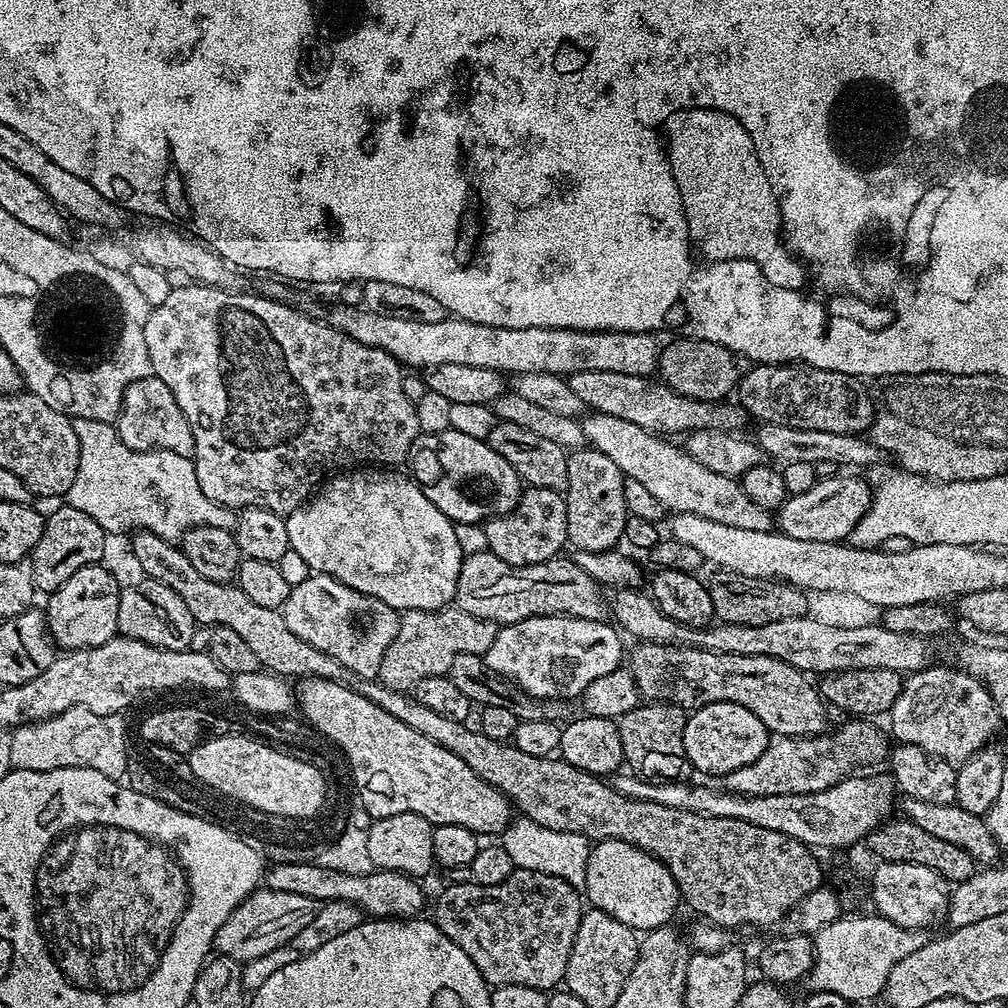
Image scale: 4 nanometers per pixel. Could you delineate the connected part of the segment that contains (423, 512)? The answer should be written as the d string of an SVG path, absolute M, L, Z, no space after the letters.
M400 470L352 471L333 475L327 481L329 484L325 483L304 507L287 513L289 549L294 556L296 552L302 563L309 564L313 573L323 574L357 592L378 598L391 608L435 612L445 607L456 595L460 563L466 555L456 537L457 525L442 514L430 498L426 498L415 480L405 473L404 477Z

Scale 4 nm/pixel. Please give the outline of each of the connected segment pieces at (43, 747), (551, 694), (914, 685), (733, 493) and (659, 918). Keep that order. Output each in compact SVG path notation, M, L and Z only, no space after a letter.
M75 707L55 716L15 729L12 735L12 767L22 770L89 768L113 777L130 758L128 724L123 715L103 716Z
M535 616L517 624L503 625L482 660L487 671L489 668L513 680L526 695L536 700L547 702L576 698L586 690L586 686L590 686L590 682L594 682L594 678L602 678L602 674L610 674L621 667L619 635L621 633L604 620Z
M940 667L913 672L905 679L904 689L890 713L892 724L896 727L897 741L924 748L941 760L971 760L996 732L996 703L987 686L976 679L971 671L955 672L952 668Z
M601 412L585 415L582 425L585 441L597 452L606 454L606 458L610 458L627 479L642 482L642 486L646 486L646 490L650 490L650 494L654 494L669 513L698 514L698 518L710 518L710 522L723 522L741 530L773 531L773 513L750 502L739 479L706 470L706 466L702 466L702 462L694 459L681 445L679 448L671 444L668 441L671 439L648 432L642 426L634 426L634 422L625 422Z
M618 839L599 841L589 851L583 889L593 907L610 914L636 932L665 927L680 904L677 882L671 869L648 852Z

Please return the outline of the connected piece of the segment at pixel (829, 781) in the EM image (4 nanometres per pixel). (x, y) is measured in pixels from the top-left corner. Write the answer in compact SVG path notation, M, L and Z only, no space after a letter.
M866 718L846 721L836 732L819 736L777 736L769 739L768 748L758 759L739 770L731 771L722 778L725 791L733 795L769 796L770 794L818 793L847 779L860 766L878 763L889 755L888 744L883 732Z

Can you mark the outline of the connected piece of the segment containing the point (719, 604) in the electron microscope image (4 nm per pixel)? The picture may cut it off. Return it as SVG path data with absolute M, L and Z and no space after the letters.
M713 571L706 587L712 603L712 615L719 623L738 626L766 626L766 622L782 622L786 618L808 615L807 591L783 580L746 578L737 572Z

